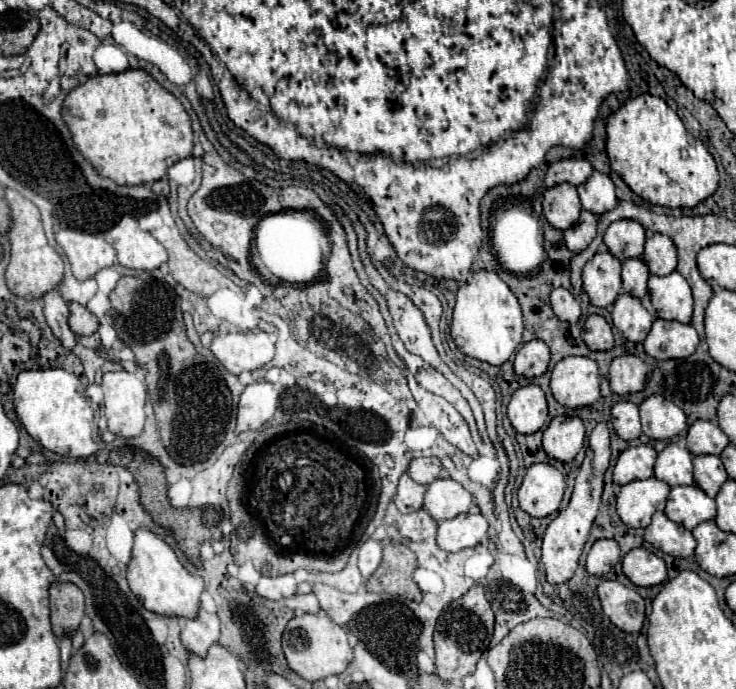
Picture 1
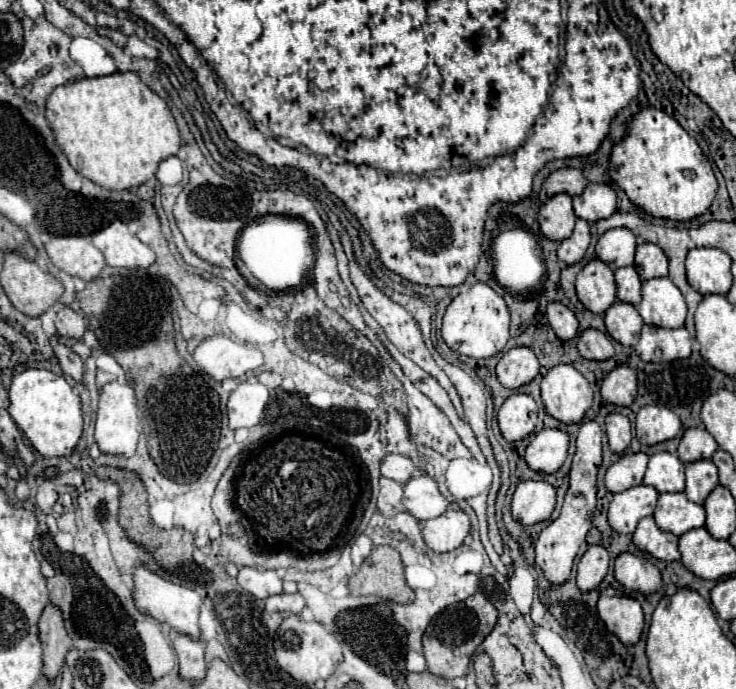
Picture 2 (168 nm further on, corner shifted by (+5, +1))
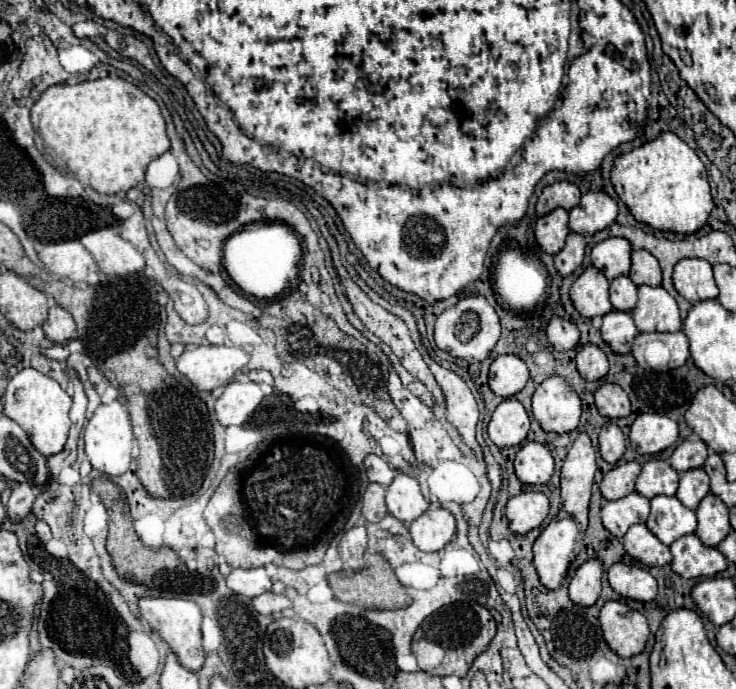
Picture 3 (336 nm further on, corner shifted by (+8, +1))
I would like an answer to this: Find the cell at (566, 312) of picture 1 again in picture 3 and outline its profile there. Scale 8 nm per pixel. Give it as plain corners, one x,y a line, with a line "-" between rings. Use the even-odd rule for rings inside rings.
551,317
547,325
547,337
557,351
569,351
579,343
579,329
573,321
567,321
563,317

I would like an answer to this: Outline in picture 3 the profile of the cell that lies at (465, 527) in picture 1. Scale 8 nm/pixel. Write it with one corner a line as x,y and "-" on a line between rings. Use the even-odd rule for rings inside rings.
437,507
423,513
409,525
415,547
421,551
439,551
443,549
457,533
457,521
451,511

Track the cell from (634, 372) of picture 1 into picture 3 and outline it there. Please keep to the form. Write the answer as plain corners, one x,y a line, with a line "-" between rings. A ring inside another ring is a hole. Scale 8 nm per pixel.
603,383
595,391
595,405
605,417
627,417
631,413
631,401
625,389
617,383

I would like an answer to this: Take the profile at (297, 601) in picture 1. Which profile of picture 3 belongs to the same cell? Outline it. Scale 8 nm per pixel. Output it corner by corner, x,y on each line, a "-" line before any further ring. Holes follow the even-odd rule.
263,593
259,597
253,599
253,607
261,613
261,615
271,615
275,611
285,611
289,609
293,603
291,599
287,599
285,595
275,595
275,593

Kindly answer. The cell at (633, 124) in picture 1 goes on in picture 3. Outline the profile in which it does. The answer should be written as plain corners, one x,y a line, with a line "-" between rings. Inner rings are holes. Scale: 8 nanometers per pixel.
661,131
655,139
643,143
641,147
617,155
611,169
611,183
621,201
629,207
631,215
639,223
651,225
659,231
675,231
685,235
695,233
705,225
713,209
703,161
671,131

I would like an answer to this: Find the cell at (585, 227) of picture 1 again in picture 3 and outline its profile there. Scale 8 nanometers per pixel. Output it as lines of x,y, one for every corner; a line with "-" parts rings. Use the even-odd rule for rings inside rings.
569,233
565,247
555,255
555,269
559,271
561,277
571,275
585,257
585,239
581,233

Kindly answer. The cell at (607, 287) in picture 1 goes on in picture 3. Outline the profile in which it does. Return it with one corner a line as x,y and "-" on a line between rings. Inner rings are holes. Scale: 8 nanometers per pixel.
587,267
571,285
571,301
583,317
609,313
609,281
597,267

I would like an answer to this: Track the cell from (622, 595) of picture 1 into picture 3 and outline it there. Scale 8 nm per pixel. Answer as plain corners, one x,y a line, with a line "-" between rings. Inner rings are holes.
607,601
599,611
599,623
605,641
617,655
631,657
643,651
649,627
641,611
629,609
623,601

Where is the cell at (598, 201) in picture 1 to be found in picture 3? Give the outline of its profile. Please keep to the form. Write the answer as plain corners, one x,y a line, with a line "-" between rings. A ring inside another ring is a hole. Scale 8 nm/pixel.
589,191
581,197
581,203
571,209
569,229
581,235
597,233
609,227
617,217
617,203
611,195
603,191

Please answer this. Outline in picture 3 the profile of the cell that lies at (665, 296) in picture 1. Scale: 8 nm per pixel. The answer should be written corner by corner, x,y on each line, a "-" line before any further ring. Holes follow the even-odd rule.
639,287
639,301
631,311
637,331
679,331
681,315
675,297
663,287

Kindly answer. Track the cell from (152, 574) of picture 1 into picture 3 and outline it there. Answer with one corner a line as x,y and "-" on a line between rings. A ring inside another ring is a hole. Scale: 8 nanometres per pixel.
141,597
139,599
141,617
169,643
169,647
177,653
179,661
191,669
199,671
205,659
205,651
201,647
201,609
193,601
185,601
179,597

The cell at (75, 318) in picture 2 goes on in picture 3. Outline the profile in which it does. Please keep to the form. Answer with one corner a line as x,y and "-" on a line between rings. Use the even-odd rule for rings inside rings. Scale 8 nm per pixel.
51,307
49,309
49,317
43,323
43,331
47,331
47,339
51,339
55,343
65,343
65,341
75,337
77,325
75,325
73,315
67,309

